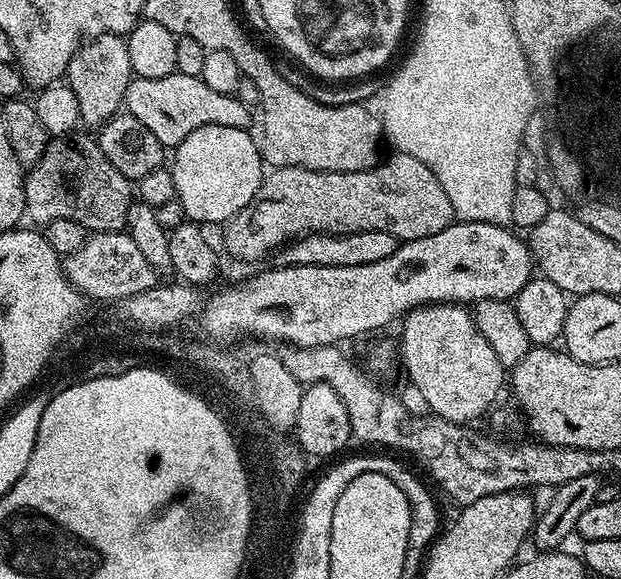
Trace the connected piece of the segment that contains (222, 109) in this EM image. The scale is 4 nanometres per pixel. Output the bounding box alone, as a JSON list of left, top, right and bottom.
[125,72,251,147]

